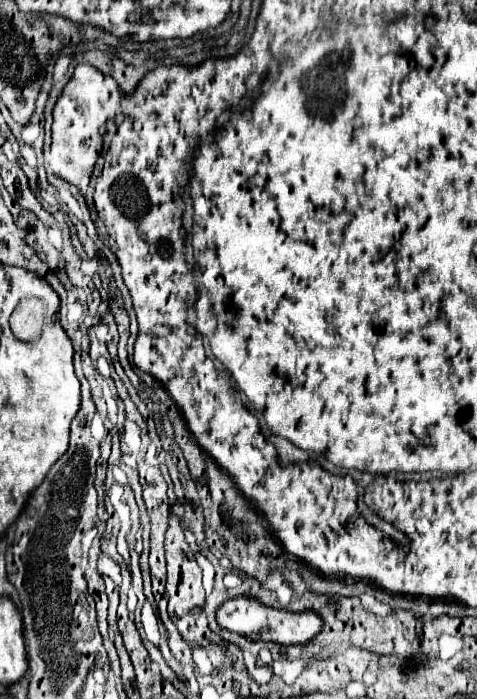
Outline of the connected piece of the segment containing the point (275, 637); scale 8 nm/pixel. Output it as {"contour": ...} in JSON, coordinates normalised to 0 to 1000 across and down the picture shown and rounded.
{"contour":[[[491,853],[491,856],[474,858],[453,873],[453,890],[474,901],[516,910],[520,916],[566,916],[566,918],[583,918],[583,921],[637,921],[675,901],[675,887],[654,873],[608,876],[608,873],[591,873],[591,870],[570,870],[528,853]]]}

